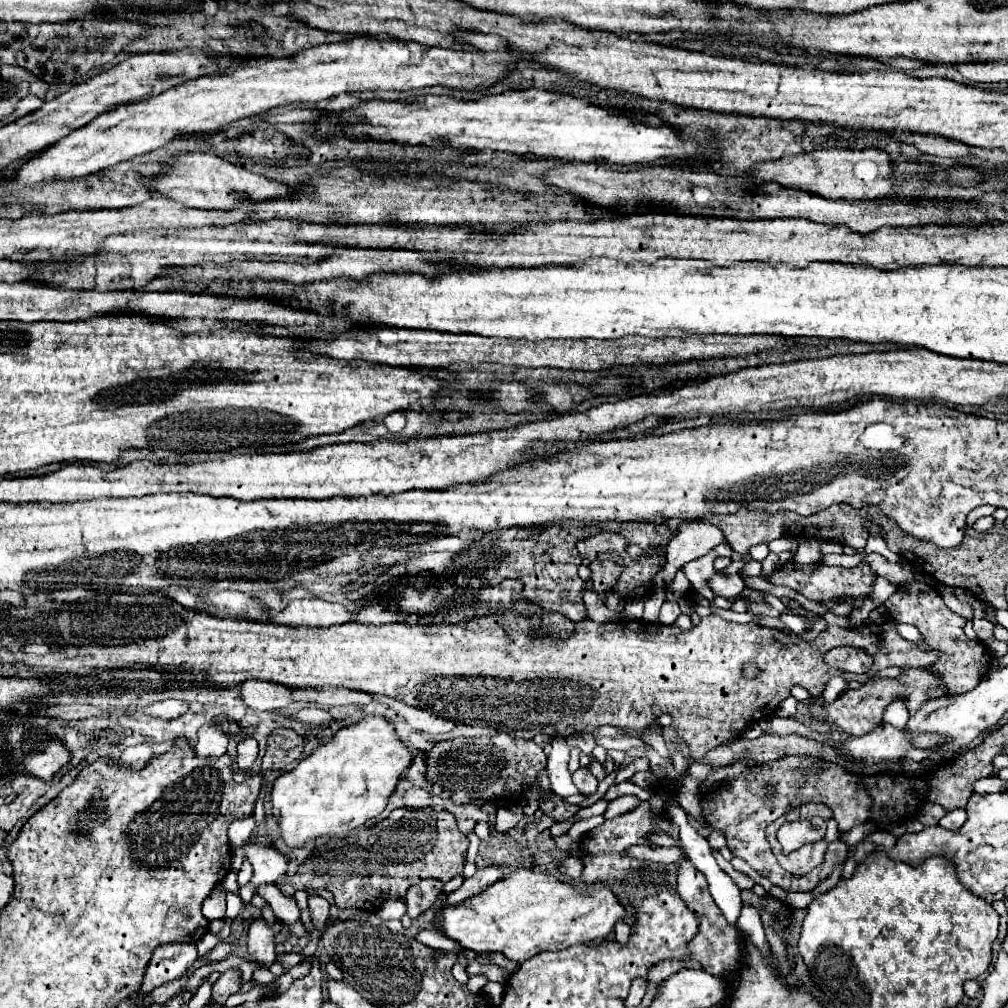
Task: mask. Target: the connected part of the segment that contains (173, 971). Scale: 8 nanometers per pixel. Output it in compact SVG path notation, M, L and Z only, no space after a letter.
M164 944L154 950L152 960L146 968L140 994L150 994L156 986L182 978L186 970L196 962L198 952L194 944Z

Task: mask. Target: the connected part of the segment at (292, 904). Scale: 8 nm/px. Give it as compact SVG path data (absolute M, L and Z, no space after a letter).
M262 884L256 888L256 894L262 896L274 910L276 916L280 916L280 910L296 910L298 912L298 906L296 906L296 900L294 898L286 898L274 884Z

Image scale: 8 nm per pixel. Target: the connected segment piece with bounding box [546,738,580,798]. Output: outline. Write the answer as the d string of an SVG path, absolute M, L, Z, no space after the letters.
M552 740L552 752L548 756L548 774L550 774L550 782L552 782L552 790L558 796L572 796L580 794L578 788L572 782L572 774L568 770L568 760L570 760L570 748L566 744L566 740Z

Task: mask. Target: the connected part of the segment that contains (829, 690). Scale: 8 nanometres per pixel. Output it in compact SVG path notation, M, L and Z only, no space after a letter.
M834 676L828 680L824 692L822 692L822 700L824 702L834 702L836 696L840 696L842 692L848 690L848 680L844 680L842 676Z

